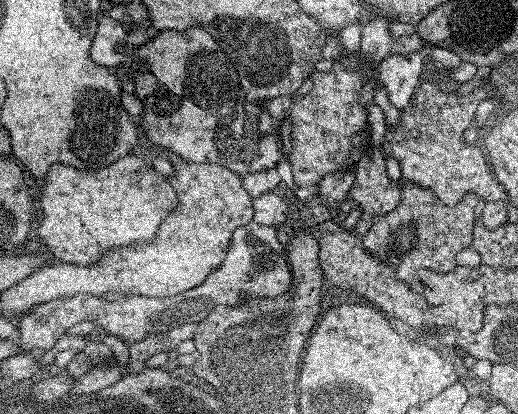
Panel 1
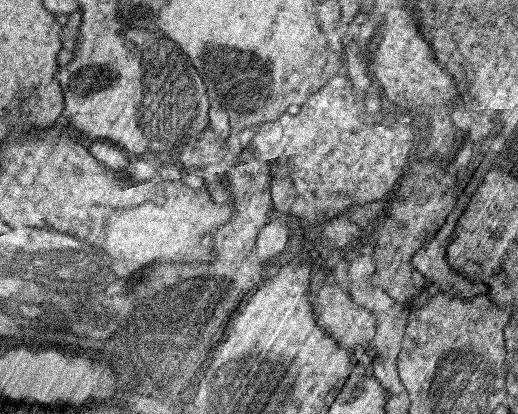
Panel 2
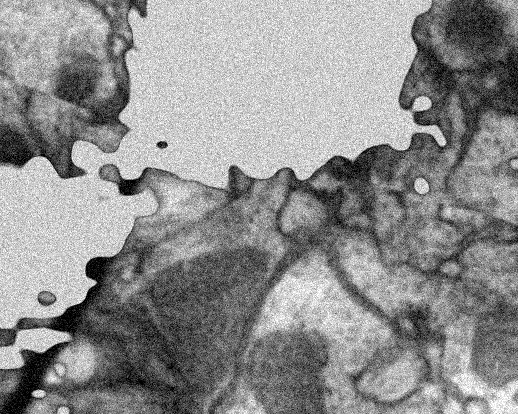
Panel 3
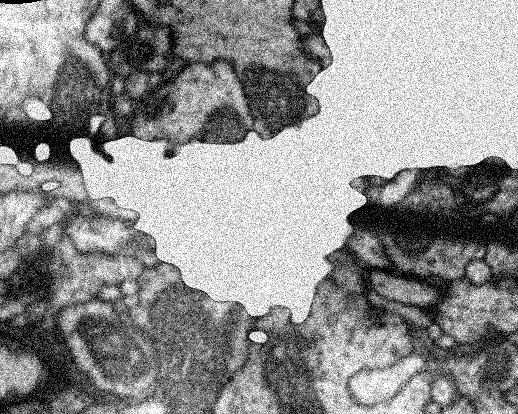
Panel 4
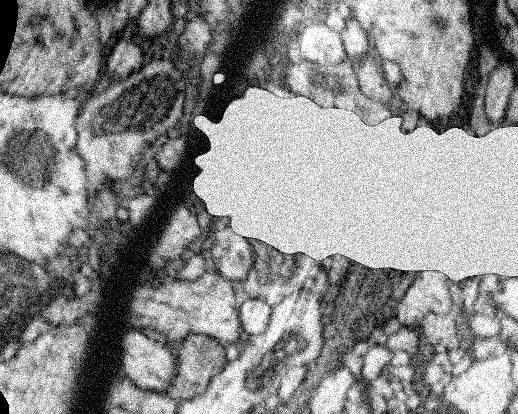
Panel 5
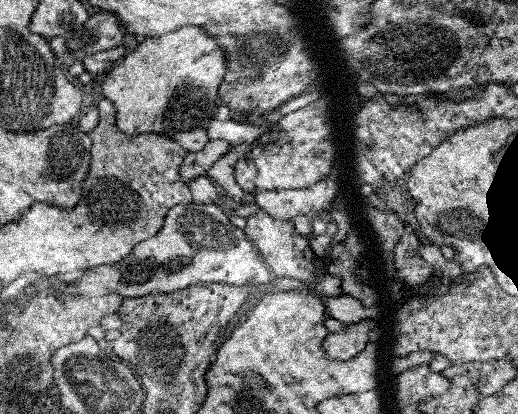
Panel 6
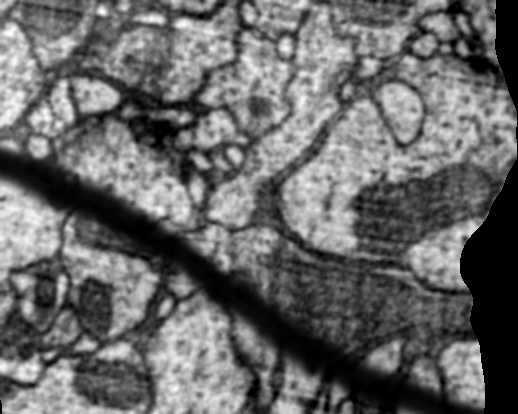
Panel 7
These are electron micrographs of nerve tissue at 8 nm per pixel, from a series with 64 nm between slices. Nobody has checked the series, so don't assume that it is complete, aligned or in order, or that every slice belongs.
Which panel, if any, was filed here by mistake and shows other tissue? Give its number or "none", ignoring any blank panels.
5

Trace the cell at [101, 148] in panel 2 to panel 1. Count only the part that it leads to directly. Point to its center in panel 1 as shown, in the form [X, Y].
[161, 162]

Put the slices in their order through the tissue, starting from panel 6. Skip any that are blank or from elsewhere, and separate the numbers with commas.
6, 4, 1, 7, 3, 2

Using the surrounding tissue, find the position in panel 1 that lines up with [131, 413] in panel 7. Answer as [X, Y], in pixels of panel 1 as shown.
[69, 158]

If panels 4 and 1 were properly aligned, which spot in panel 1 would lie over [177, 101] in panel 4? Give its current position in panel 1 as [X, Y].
[158, 64]

